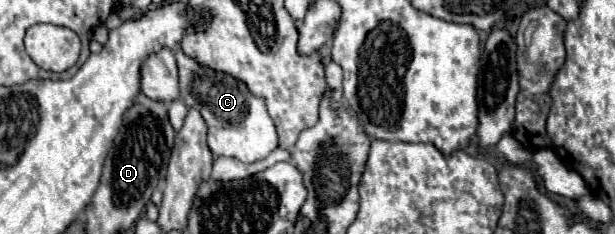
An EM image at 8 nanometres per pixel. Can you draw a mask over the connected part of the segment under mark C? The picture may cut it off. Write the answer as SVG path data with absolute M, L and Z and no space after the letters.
M183 50L175 52L179 66L179 92L187 106L197 108L209 128L207 144L215 156L231 156L241 162L257 162L277 148L275 124L267 112L265 98L249 92L247 84L223 72L215 72L189 58Z

